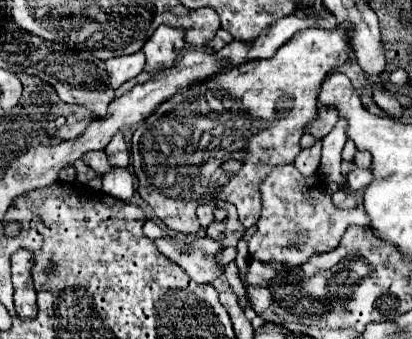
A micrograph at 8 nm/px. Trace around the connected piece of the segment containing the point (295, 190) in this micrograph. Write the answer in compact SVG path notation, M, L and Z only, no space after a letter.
M275 166L261 184L263 212L257 222L257 231L248 241L251 258L261 262L281 262L287 266L301 266L313 254L337 248L347 226L369 226L371 218L361 208L337 210L331 196L325 194L323 184L315 178L307 186L307 178L295 166Z

